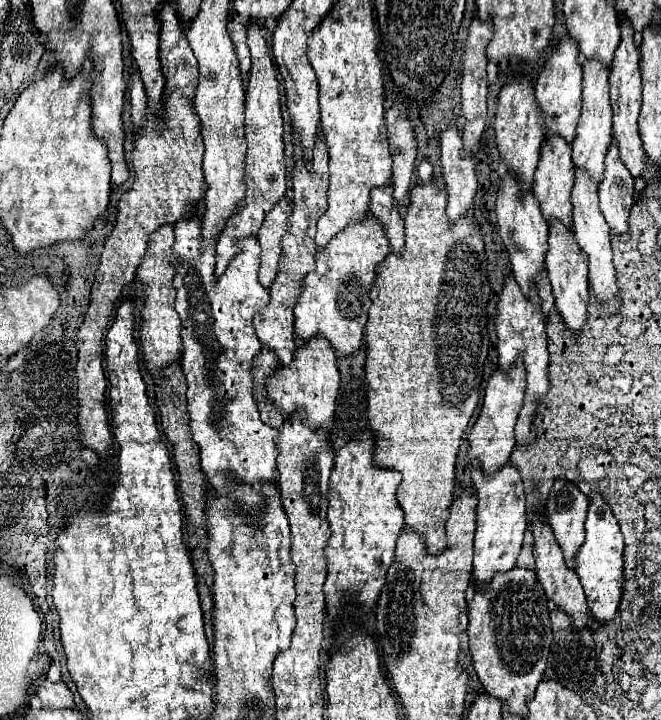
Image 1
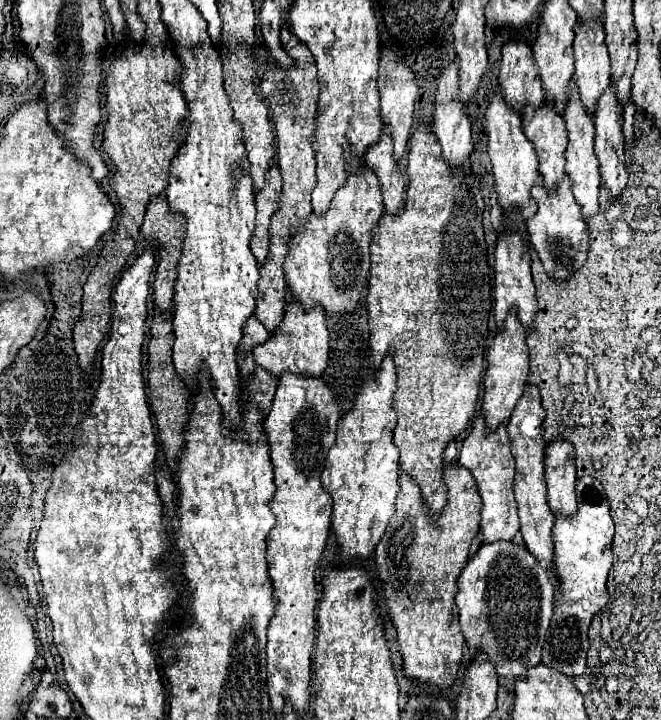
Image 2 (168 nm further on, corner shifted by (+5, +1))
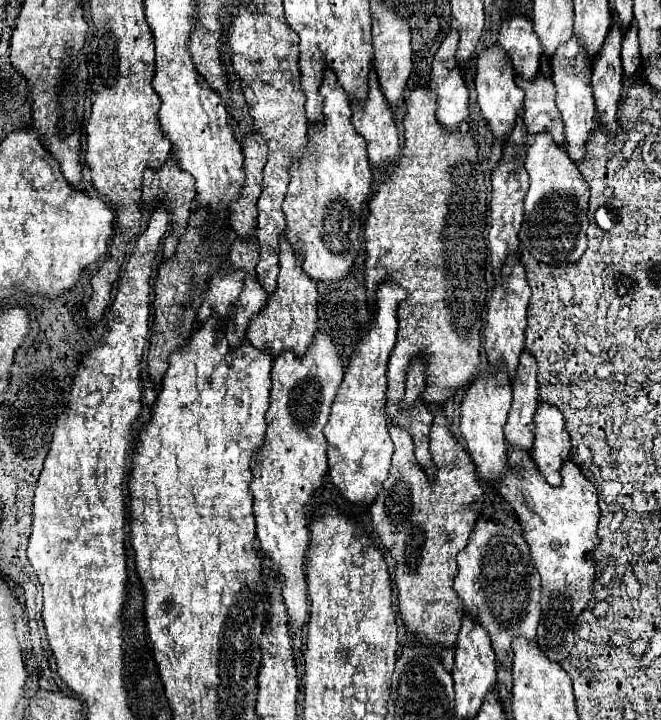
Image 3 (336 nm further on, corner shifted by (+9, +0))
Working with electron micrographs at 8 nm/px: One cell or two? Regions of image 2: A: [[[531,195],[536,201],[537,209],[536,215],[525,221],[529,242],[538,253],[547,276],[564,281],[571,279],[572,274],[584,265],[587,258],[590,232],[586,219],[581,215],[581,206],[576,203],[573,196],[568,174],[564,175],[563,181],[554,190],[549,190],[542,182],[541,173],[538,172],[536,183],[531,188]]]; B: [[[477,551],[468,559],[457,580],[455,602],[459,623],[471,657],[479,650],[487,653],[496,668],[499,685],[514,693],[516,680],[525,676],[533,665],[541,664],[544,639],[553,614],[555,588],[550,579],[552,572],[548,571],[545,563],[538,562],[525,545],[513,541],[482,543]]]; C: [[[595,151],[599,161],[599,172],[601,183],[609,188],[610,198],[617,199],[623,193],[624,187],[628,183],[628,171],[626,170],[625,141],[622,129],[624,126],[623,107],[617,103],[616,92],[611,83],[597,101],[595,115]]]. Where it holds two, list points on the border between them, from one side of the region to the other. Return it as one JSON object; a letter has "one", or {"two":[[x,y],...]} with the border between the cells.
{"A":"one","B":"one","C":"one"}

